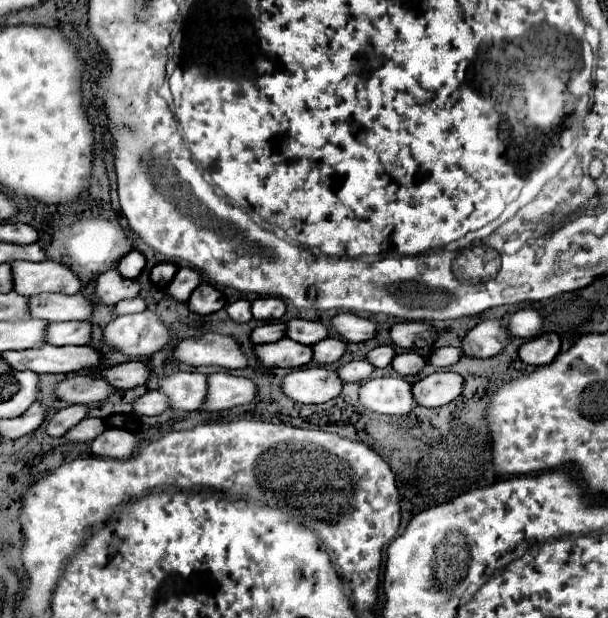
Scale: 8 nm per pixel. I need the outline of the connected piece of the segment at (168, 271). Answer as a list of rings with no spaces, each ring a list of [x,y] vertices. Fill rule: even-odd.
[[[159,263],[151,269],[151,281],[157,285],[169,285],[169,281],[175,277],[177,269],[179,267],[175,263]]]

